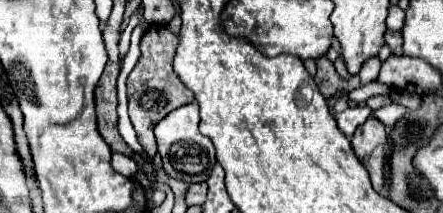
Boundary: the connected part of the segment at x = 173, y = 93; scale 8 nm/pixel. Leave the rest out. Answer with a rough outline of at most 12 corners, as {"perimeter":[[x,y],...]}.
{"perimeter":[[166,24],[140,42],[128,76],[128,112],[156,154],[154,126],[194,102],[172,68],[178,38]]}

